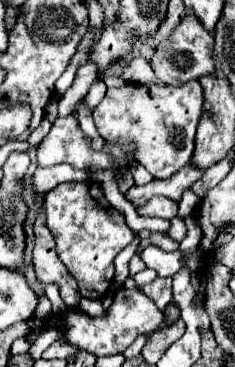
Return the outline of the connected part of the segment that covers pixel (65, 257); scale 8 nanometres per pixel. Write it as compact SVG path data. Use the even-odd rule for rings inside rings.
M87 182L59 184L47 192L43 206L47 214L47 226L55 236L57 254L77 280L81 296L101 300L113 282L113 258L133 240L133 232L125 224L125 216L105 200L99 184Z

